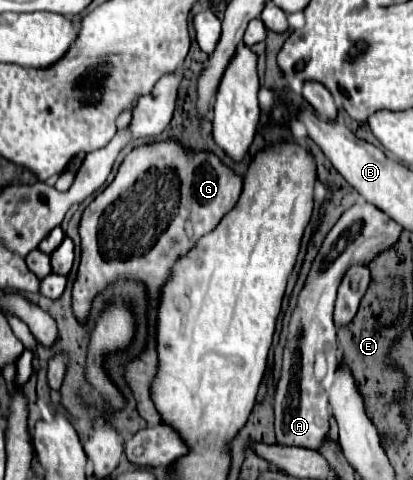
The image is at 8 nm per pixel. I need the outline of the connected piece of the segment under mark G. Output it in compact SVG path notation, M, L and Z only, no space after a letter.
M176 139L156 141L134 147L122 165L114 181L84 209L80 219L80 265L72 285L72 313L80 323L90 317L96 295L112 287L118 279L130 279L142 283L146 291L158 293L160 283L166 281L170 265L196 245L196 241L210 233L238 201L242 191L242 177L236 175L222 159L210 151L194 151Z

